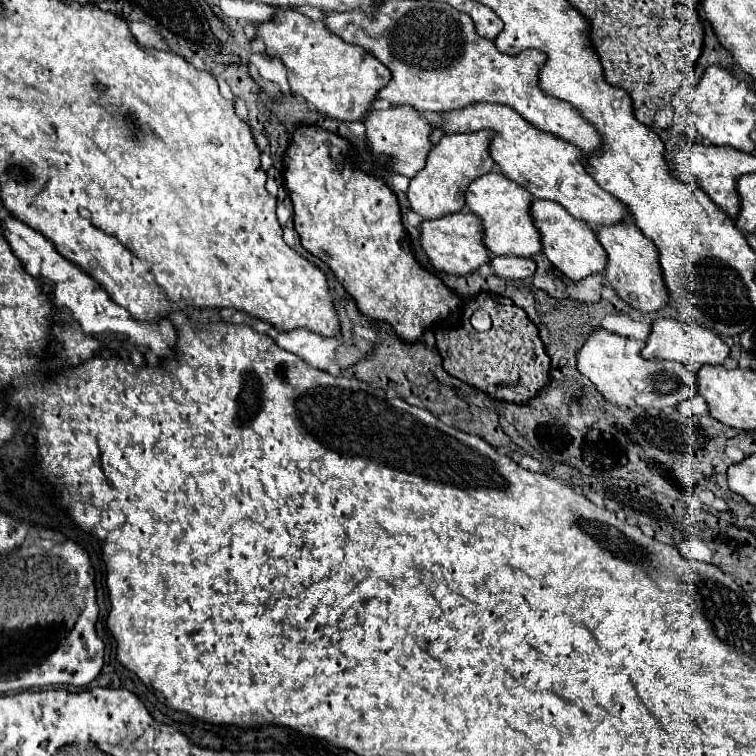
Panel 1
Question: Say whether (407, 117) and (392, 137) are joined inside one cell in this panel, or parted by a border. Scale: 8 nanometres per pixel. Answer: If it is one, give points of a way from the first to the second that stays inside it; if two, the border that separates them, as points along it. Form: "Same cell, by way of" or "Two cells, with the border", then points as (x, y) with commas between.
Same cell, by way of (393, 124)

